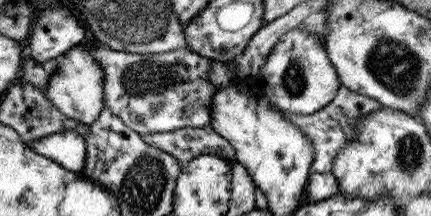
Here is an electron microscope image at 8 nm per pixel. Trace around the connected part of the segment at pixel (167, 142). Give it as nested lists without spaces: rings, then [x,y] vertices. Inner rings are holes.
[[[210,124],[203,127],[182,127],[163,133],[139,134],[140,138],[147,144],[172,155],[179,166],[184,166],[191,158],[197,157],[201,154],[214,155],[221,160],[225,160],[228,164],[235,164],[235,152],[231,144],[223,139],[218,133],[211,129]]]

